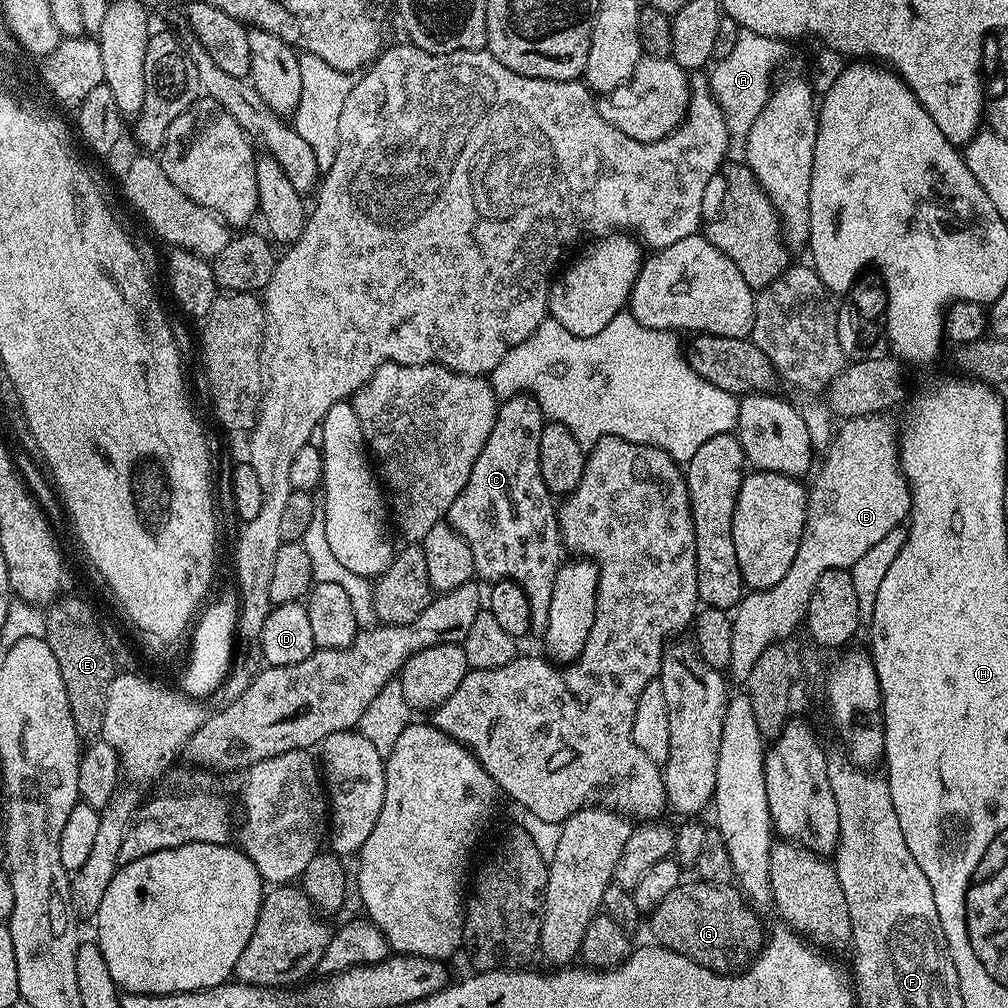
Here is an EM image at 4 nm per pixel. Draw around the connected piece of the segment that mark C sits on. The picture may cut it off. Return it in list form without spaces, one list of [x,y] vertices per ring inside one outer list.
[[[521,394],[503,401],[497,407],[496,421],[490,430],[490,438],[486,438],[486,446],[482,450],[482,454],[478,454],[478,462],[474,462],[466,486],[462,486],[458,498],[454,498],[454,502],[450,506],[446,517],[447,523],[451,524],[453,530],[458,534],[462,534],[466,546],[470,546],[470,554],[474,554],[475,575],[477,577],[481,576],[481,578],[479,577],[481,581],[516,580],[518,586],[522,586],[522,590],[526,590],[526,594],[530,598],[530,610],[532,611],[532,632],[536,634],[543,634],[546,630],[546,617],[550,615],[550,598],[554,594],[554,582],[562,563],[562,557],[560,557],[560,552],[562,553],[562,537],[560,534],[560,521],[558,519],[558,504],[552,493],[546,490],[546,482],[542,482],[542,470],[538,466],[538,446],[542,442],[542,430],[545,423],[544,411],[538,406],[538,402],[533,396]]]

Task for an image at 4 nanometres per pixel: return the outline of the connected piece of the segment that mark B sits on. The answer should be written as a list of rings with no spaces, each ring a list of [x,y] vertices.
[[[884,414],[875,416],[859,416],[853,420],[844,420],[835,429],[832,444],[823,453],[821,462],[815,469],[816,481],[808,488],[808,509],[806,510],[806,526],[802,530],[802,538],[798,542],[798,554],[794,554],[794,562],[790,562],[790,570],[774,586],[759,590],[745,591],[744,597],[734,609],[732,616],[732,637],[734,650],[730,673],[736,680],[746,682],[750,678],[750,670],[758,662],[762,650],[772,644],[787,641],[787,636],[796,627],[805,623],[810,606],[810,598],[814,594],[814,586],[818,586],[818,578],[826,574],[826,570],[846,568],[851,570],[854,562],[870,550],[877,542],[882,542],[890,530],[901,527],[907,521],[912,510],[912,487],[900,469],[900,445],[898,428],[888,421]]]

